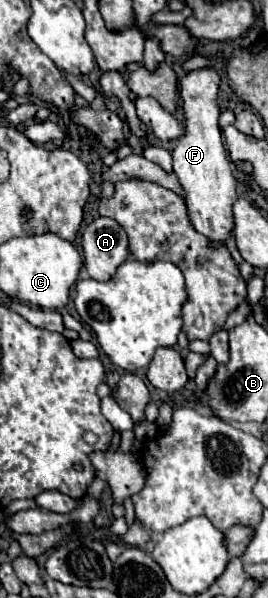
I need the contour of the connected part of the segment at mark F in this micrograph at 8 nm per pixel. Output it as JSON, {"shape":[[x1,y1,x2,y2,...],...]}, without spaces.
{"shape":[[194,69,180,79,180,97,184,109,184,133,178,137,172,149,174,173,178,175,182,187,186,189,186,207,194,227,204,233,212,245,224,241,232,227,232,203,238,199,236,179,232,177,230,161,222,145,220,133,220,105,218,105,218,85,220,75,214,69]]}

